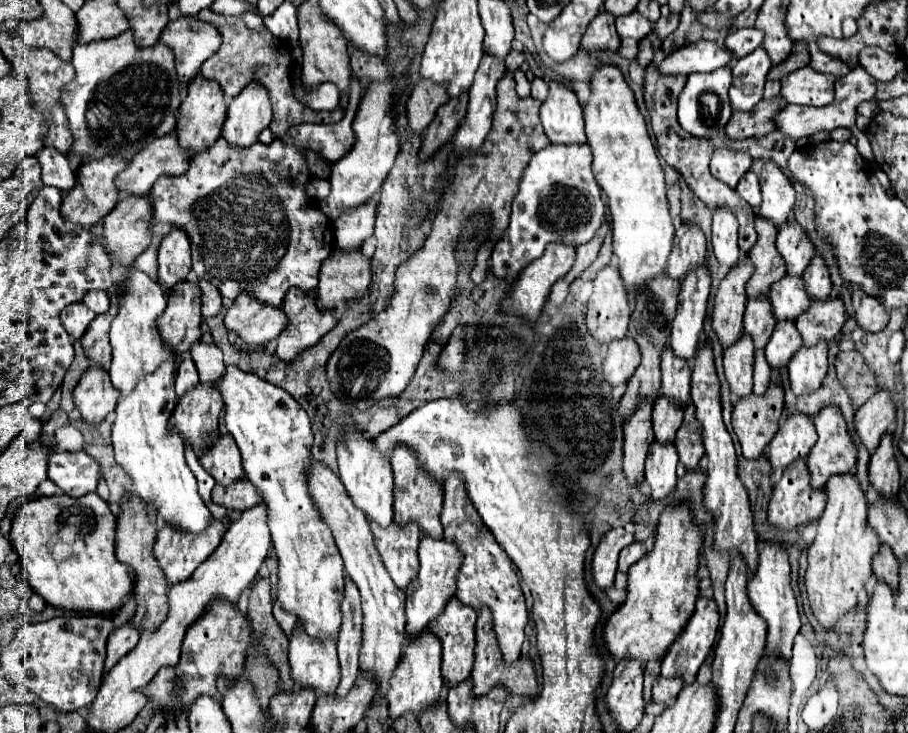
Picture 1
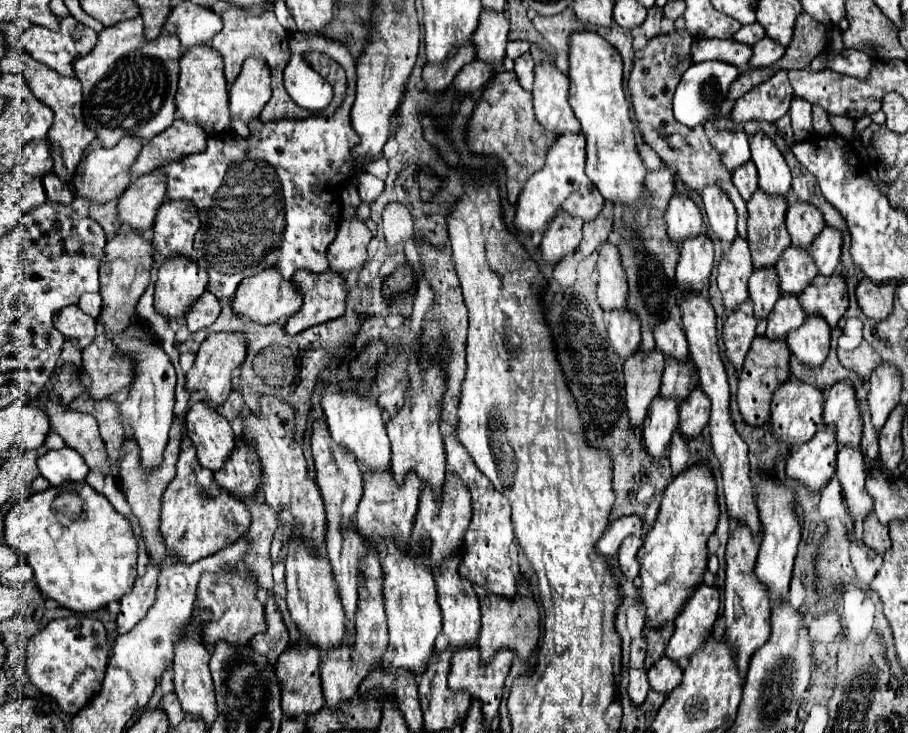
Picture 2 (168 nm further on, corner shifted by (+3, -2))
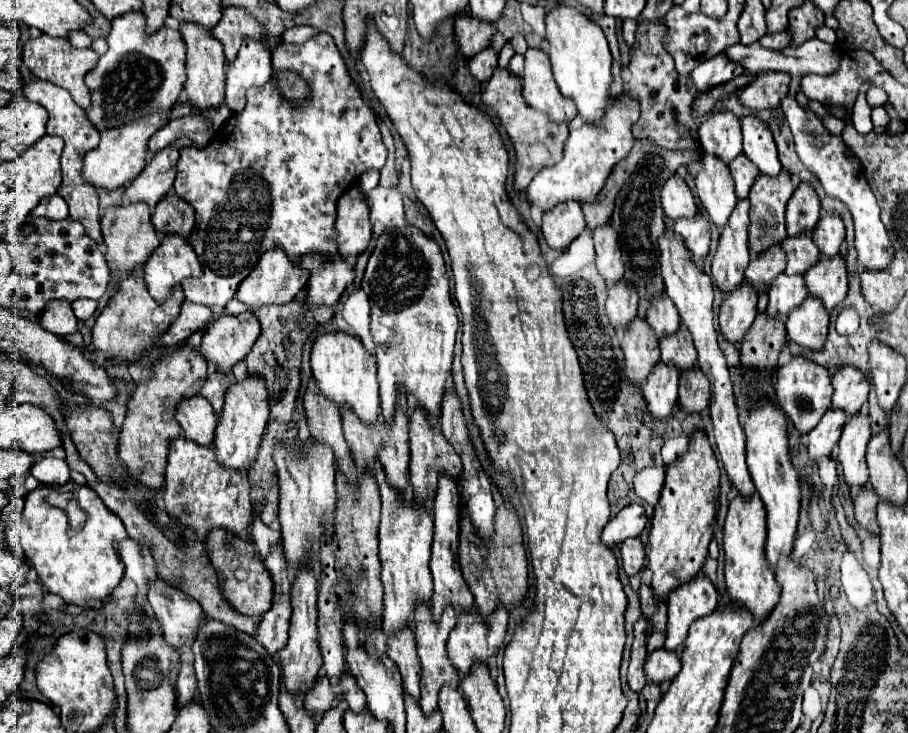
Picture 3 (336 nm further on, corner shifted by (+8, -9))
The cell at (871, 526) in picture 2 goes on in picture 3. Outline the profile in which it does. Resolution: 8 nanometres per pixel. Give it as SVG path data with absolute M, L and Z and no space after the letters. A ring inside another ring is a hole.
M862 486L856 492L854 498L854 510L856 510L856 520L860 526L864 526L868 532L878 534L878 520L876 520L876 504L878 504L878 494L868 488Z

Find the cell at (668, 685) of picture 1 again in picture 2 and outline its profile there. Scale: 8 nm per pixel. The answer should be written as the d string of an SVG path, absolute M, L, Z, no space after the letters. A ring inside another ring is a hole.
M661 657L649 669L649 685L653 691L669 695L681 683L681 675L683 675L683 671L679 669L677 663L671 663L671 661L667 661L667 657Z

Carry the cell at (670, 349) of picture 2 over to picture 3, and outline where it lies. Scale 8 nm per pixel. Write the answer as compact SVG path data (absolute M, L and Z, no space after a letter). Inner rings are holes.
M658 294L650 302L650 308L646 312L646 322L652 326L652 330L658 334L658 338L674 334L680 326L680 316L674 306L674 302L668 298L668 294Z

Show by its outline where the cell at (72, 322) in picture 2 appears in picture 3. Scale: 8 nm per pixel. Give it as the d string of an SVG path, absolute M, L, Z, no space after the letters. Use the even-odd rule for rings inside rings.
M52 300L44 306L44 310L38 316L44 330L56 334L56 336L68 336L78 330L78 320L72 312L72 306L68 300Z

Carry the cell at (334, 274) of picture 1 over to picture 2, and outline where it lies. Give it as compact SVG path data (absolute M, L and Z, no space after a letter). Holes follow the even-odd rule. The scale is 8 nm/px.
M361 219L343 221L339 225L335 243L331 243L327 253L329 269L341 277L347 277L347 273L355 269L361 269L369 259L367 245L371 237L371 231Z

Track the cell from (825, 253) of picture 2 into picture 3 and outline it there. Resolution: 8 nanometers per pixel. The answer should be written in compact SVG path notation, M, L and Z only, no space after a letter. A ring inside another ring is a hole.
M838 212L822 214L814 228L814 242L820 248L822 256L834 256L844 242L844 222Z

